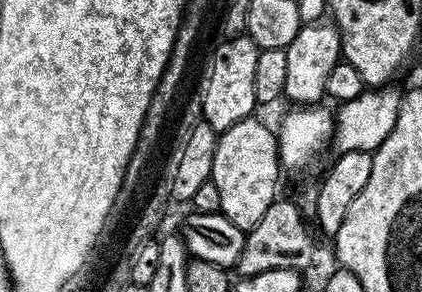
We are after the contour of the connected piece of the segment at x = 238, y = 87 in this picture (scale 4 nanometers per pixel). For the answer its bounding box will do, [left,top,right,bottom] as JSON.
[201,37,259,134]

